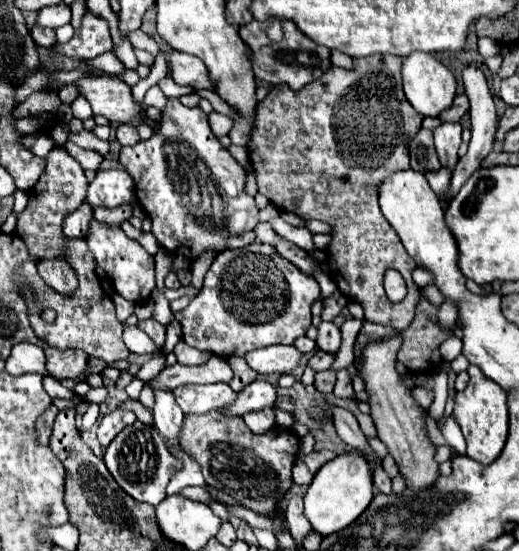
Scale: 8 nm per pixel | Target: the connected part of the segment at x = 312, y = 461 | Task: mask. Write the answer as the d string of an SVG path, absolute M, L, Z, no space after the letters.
M320 450L320 452L312 452L312 454L308 454L306 460L304 460L304 464L308 466L308 470L310 470L312 474L316 474L326 462L334 460L336 456L338 456L338 454L332 452L332 450Z

